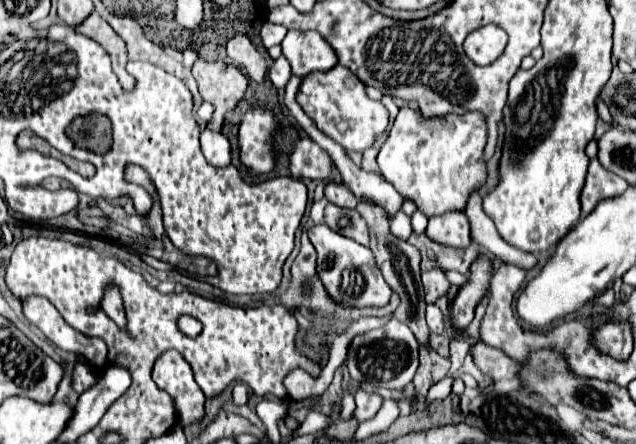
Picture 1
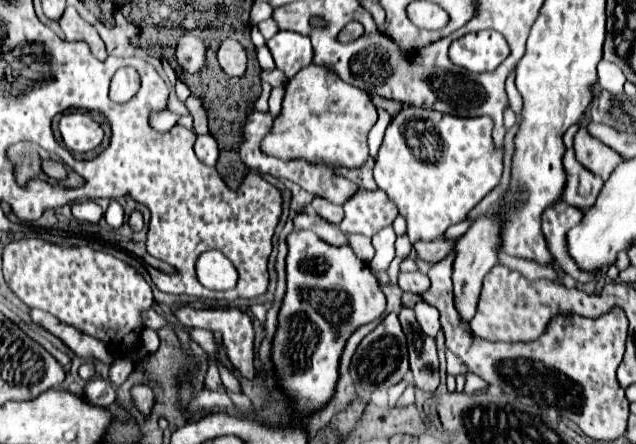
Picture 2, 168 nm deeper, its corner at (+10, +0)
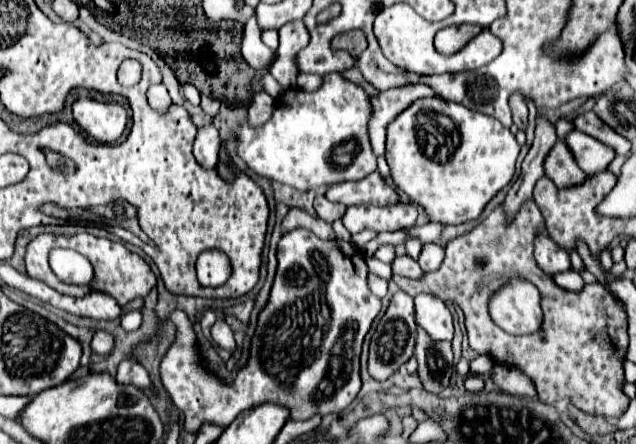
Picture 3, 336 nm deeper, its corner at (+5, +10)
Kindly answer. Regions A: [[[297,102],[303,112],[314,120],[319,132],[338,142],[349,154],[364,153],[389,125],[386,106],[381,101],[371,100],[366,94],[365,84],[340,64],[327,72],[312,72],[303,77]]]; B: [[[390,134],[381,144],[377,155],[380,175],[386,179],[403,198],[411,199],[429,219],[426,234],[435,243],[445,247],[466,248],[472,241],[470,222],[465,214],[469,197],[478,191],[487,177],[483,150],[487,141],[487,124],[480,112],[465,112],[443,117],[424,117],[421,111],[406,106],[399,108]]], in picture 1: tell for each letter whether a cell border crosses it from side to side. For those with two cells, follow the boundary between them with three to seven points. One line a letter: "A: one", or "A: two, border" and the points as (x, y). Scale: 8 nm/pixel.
A: one
B: two, border (464, 211), (447, 210), (428, 218)

